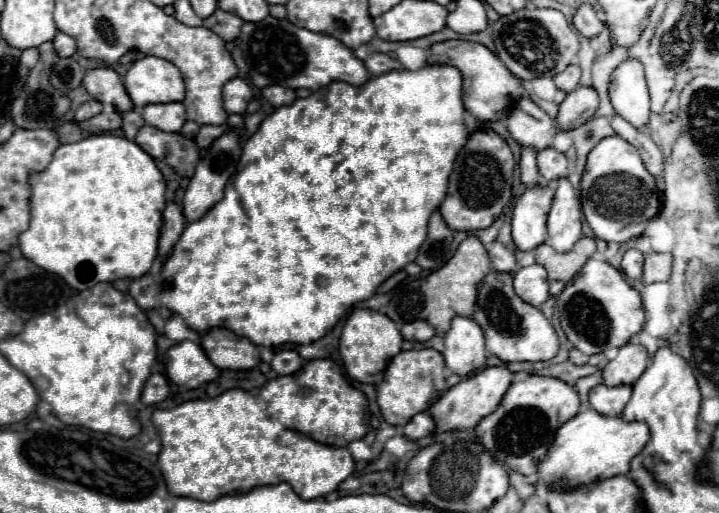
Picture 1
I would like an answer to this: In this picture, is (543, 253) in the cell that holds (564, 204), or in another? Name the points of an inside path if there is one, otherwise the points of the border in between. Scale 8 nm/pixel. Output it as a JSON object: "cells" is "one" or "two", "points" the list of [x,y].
{"cells":"two","points":[[551,247],[559,253],[566,253],[573,249],[579,239],[584,237]]}

